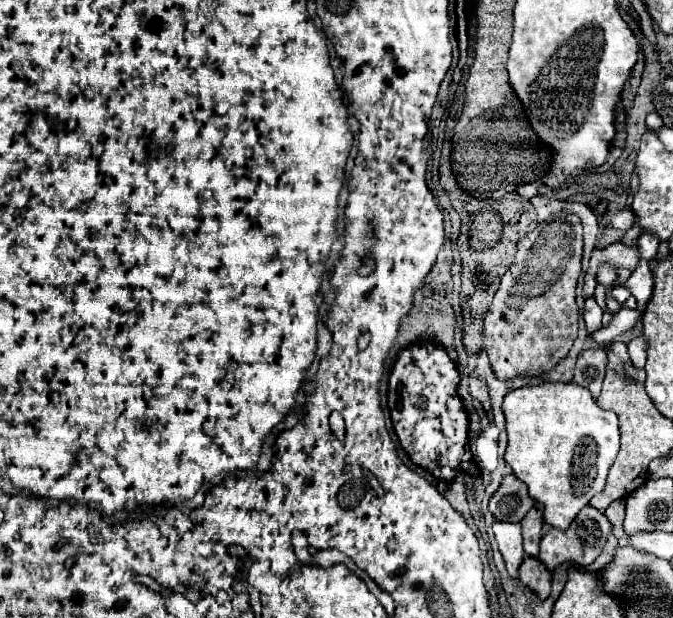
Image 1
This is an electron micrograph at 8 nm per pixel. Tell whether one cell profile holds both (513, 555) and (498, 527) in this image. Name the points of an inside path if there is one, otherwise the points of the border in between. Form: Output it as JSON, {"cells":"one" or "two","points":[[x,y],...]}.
{"cells":"one","points":[[509,541]]}

